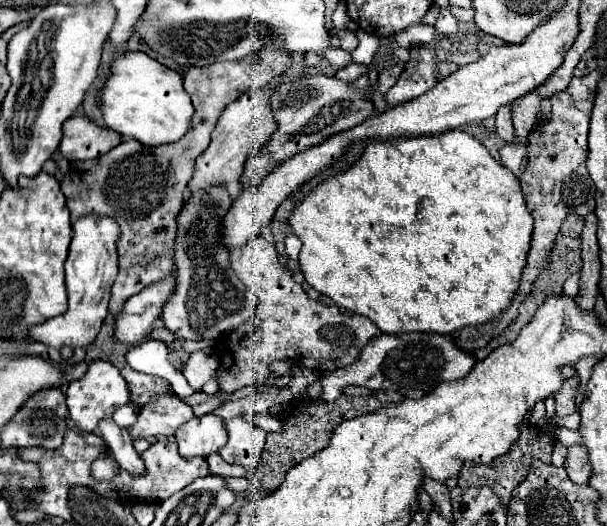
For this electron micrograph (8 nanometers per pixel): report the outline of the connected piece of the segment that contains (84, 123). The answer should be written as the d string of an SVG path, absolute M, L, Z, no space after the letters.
M72 115L64 121L60 153L68 161L86 161L108 153L120 143L120 135L96 125L84 115Z

